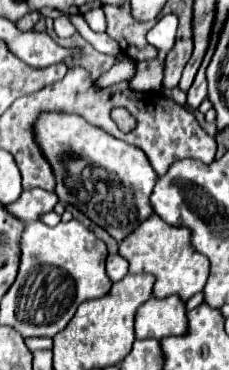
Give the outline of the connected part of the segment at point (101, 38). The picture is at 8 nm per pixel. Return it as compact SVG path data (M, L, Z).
M70 16L70 20L76 26L76 30L80 32L80 36L84 40L88 40L98 52L104 52L104 54L110 54L110 56L120 54L118 44L106 32L94 32L94 30L90 30L90 26L84 20L84 16Z

